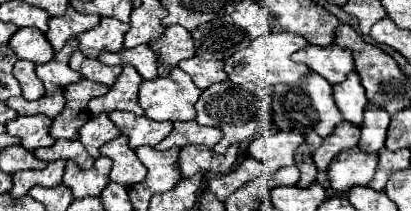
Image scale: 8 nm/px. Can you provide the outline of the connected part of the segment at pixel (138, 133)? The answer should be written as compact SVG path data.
M110 112L110 120L128 138L128 146L134 150L138 146L156 146L172 132L172 122L158 122L146 116L134 116L130 112Z

